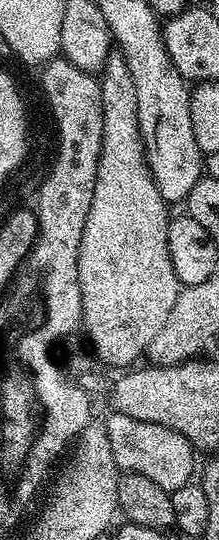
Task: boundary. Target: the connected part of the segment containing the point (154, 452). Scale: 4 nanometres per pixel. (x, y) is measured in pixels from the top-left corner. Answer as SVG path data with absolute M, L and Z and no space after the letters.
M114 411L113 416L104 417L107 430L107 442L111 442L111 454L118 469L126 473L138 472L151 481L157 482L163 490L172 493L179 486L190 483L193 472L195 449L175 430L164 428L151 422L132 420L121 412Z

